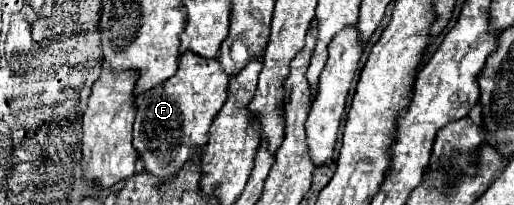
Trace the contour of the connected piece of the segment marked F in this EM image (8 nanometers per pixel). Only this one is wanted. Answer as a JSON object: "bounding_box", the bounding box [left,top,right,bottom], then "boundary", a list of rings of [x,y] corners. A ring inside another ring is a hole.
{"bounding_box":[133,52,229,180],"boundary":[[[185,52],[179,58],[179,70],[175,76],[137,98],[133,146],[141,154],[145,170],[161,180],[171,178],[193,156],[195,148],[203,150],[209,138],[209,126],[227,100],[227,82],[229,76],[217,58]]]}

